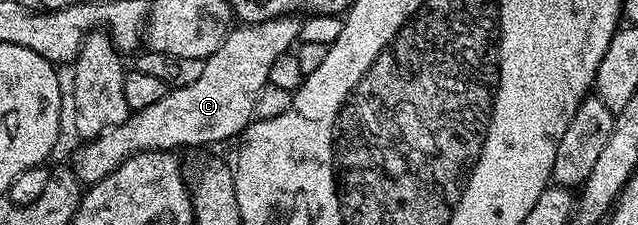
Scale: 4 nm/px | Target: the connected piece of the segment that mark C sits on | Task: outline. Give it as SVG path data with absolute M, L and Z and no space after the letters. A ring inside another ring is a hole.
M290 16L288 18L272 18L271 20L263 20L262 22L250 22L248 24L241 24L236 27L232 32L223 40L223 44L216 50L210 57L205 59L205 67L203 68L203 76L199 76L199 80L193 81L186 86L174 86L164 96L163 100L159 100L159 104L150 104L148 108L142 110L135 110L130 113L129 119L123 124L119 124L115 128L111 128L107 132L100 134L98 138L91 138L80 143L81 147L73 154L71 165L75 176L86 187L95 185L99 180L103 180L111 172L115 172L115 168L119 168L119 164L123 164L132 154L139 154L142 150L168 150L170 152L176 151L176 146L209 146L212 142L225 142L228 138L236 139L238 135L244 131L245 127L250 122L254 121L255 115L253 109L255 102L259 98L259 92L265 85L269 84L269 69L271 64L275 64L275 60L280 54L288 54L294 49L295 43L301 37L301 23L302 19L297 16Z

